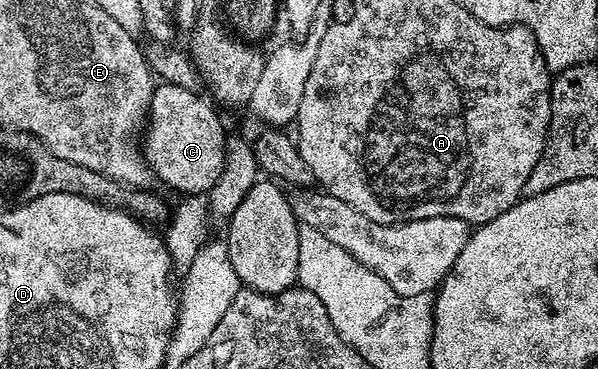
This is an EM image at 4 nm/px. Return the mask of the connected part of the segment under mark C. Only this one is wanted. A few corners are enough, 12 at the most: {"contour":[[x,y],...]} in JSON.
{"contour":[[173,83],[153,90],[144,160],[184,195],[222,177],[217,108]]}

